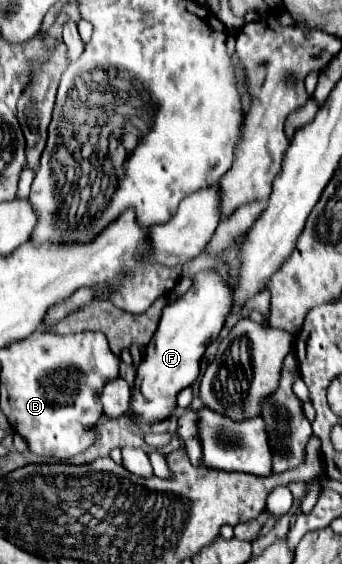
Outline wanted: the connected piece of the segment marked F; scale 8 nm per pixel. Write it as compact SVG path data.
M226 269L220 271L202 271L194 277L194 285L192 289L182 295L178 301L174 301L172 305L166 305L160 317L160 325L152 337L152 341L146 345L144 355L140 365L136 367L136 379L134 379L134 387L132 387L132 399L130 399L130 407L132 407L132 421L136 425L154 425L160 423L168 417L174 415L176 411L176 395L192 385L198 375L200 375L200 359L206 351L206 343L212 343L226 319L226 311L230 311L230 287L226 283Z

